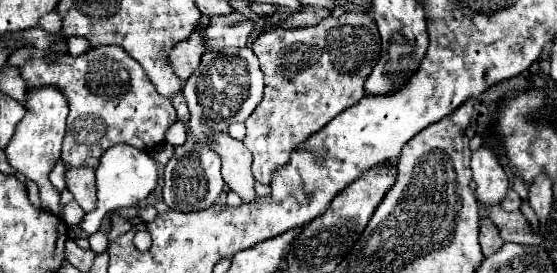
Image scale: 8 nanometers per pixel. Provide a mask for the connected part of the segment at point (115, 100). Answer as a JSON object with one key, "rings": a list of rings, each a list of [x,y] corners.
{"rings":[[[97,46],[79,56],[63,54],[51,60],[31,58],[19,66],[19,74],[27,88],[55,86],[69,102],[67,134],[61,152],[65,168],[97,168],[101,154],[121,142],[151,150],[165,140],[167,126],[177,118],[171,100],[155,90],[143,66],[129,58],[121,46]]]}

